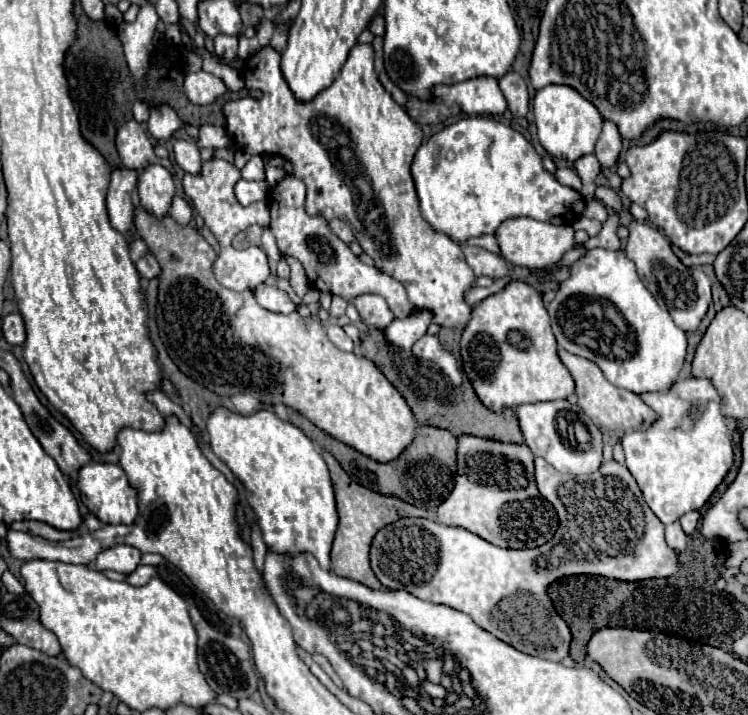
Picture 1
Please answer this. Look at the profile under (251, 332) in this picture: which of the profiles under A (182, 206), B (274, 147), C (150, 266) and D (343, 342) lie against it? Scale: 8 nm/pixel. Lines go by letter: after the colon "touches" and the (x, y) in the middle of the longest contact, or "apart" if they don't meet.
A: touches (177, 221)
B: apart
C: touches (156, 260)
D: touches (334, 343)

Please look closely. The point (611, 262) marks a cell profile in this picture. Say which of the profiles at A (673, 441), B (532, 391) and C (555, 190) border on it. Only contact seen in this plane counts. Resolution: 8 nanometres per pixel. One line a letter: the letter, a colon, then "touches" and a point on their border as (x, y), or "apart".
A: touches (659, 390)
B: touches (551, 326)
C: apart

